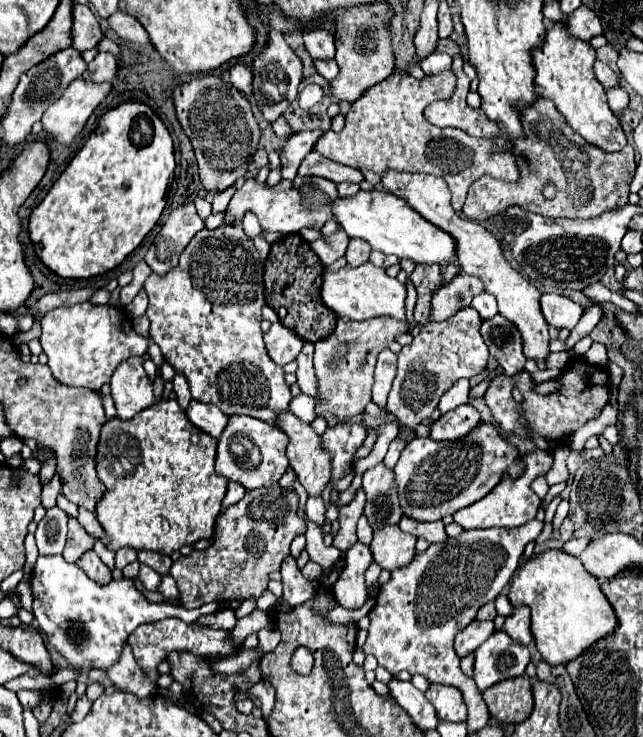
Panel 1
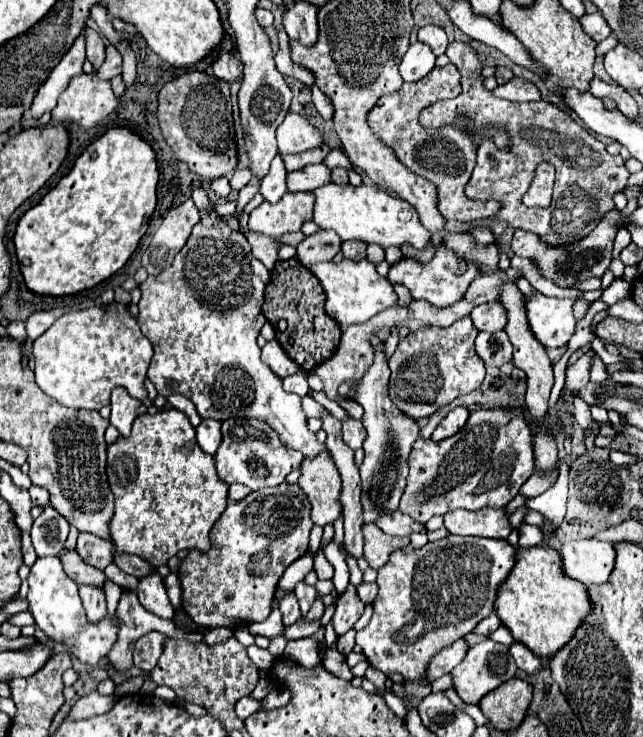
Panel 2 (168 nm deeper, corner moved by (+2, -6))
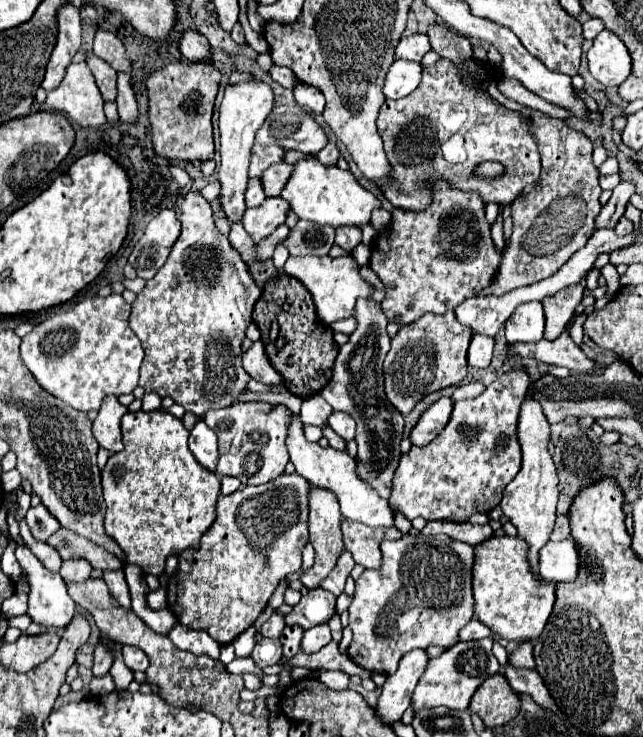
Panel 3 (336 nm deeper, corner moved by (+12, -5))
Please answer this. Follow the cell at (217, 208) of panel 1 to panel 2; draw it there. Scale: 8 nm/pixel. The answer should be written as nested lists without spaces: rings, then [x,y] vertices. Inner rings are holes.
[[[216,177],[214,181],[212,181],[212,191],[218,195],[218,197],[222,197],[222,199],[226,199],[228,197],[228,193],[230,193],[230,183],[228,183],[228,177]]]

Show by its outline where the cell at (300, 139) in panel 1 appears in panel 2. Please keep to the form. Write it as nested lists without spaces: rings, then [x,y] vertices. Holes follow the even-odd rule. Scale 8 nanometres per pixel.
[[[276,155],[270,165],[268,175],[260,183],[260,195],[268,203],[278,203],[284,193],[286,193],[286,169],[280,155]]]

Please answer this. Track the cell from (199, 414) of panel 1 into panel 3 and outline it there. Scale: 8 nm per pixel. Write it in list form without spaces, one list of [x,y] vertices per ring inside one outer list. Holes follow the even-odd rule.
[[[198,420],[196,426],[190,430],[190,450],[196,460],[206,466],[208,470],[216,470],[216,456],[218,456],[218,442],[216,434],[206,426],[204,420]]]

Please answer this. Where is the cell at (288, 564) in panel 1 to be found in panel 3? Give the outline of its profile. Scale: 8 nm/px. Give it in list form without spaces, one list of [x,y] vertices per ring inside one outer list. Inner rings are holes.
[[[274,612],[260,628],[262,636],[264,638],[280,638],[282,636],[282,630],[286,628],[286,622],[284,622],[284,614],[280,612]]]

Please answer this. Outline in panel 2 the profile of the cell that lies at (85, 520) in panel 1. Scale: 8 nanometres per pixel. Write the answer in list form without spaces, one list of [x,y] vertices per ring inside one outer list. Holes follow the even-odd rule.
[[[80,533],[80,535],[78,535],[76,553],[82,557],[84,563],[88,563],[88,565],[92,565],[92,567],[96,567],[96,569],[104,569],[106,565],[112,563],[114,545],[112,545],[112,541],[98,539],[96,535]]]

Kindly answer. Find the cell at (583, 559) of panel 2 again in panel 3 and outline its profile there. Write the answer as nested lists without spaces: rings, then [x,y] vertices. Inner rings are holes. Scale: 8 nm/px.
[[[572,538],[562,542],[548,542],[540,550],[538,572],[544,580],[554,582],[574,582],[580,568],[580,552],[576,552],[576,542]]]

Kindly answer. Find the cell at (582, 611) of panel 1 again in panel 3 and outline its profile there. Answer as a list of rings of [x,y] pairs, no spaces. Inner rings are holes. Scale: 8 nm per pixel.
[[[492,536],[476,546],[472,588],[474,616],[494,634],[514,640],[516,644],[536,640],[544,632],[544,624],[548,624],[552,606],[556,604],[556,584],[544,582],[544,578],[532,570],[528,562],[528,544],[518,536]]]

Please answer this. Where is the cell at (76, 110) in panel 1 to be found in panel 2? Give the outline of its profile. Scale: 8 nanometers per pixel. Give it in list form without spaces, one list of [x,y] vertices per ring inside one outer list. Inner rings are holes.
[[[80,73],[70,81],[66,91],[60,95],[58,105],[52,109],[52,123],[64,123],[64,125],[66,123],[78,123],[86,129],[96,127],[104,117],[108,117],[116,109],[116,105],[118,105],[118,99],[112,93],[110,81],[102,81],[92,73],[90,75]]]

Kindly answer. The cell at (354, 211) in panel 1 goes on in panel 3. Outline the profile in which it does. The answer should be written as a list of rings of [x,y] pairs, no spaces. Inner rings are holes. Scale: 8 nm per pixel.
[[[316,158],[300,160],[298,164],[294,164],[294,172],[280,196],[286,202],[290,202],[290,208],[298,214],[298,218],[316,222],[318,226],[332,226],[332,228],[340,226],[362,228],[370,224],[372,210],[382,208],[382,202],[372,192],[362,188],[350,174],[350,170],[344,172],[338,166],[324,168]]]

